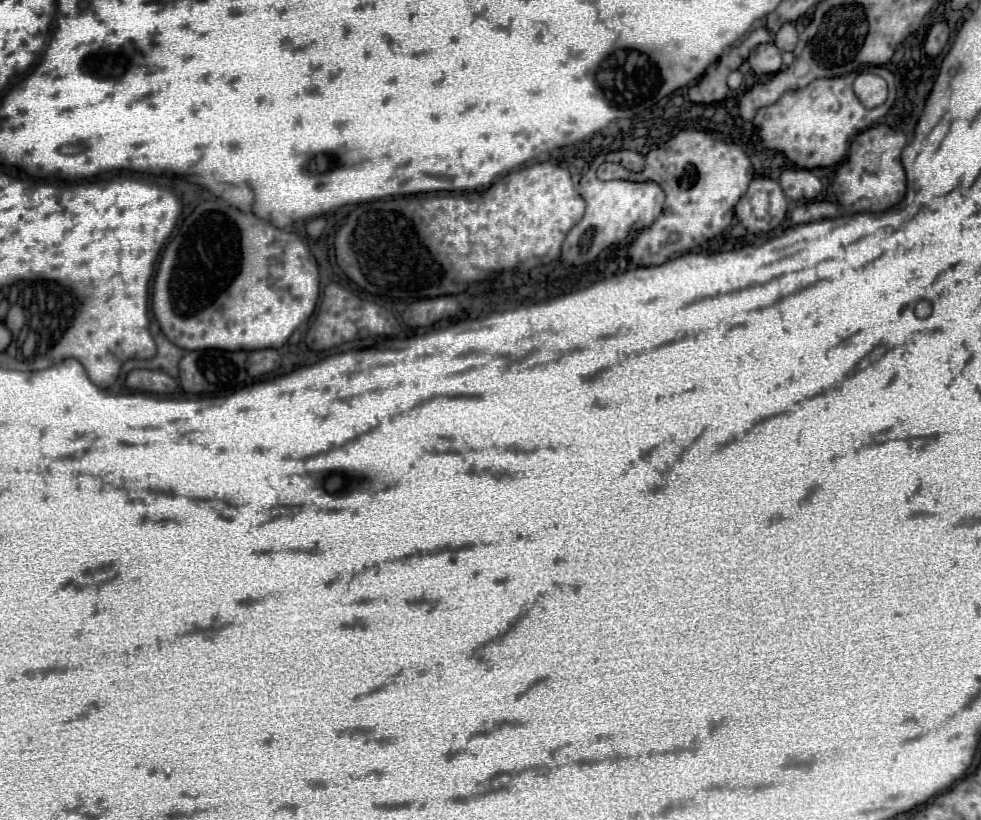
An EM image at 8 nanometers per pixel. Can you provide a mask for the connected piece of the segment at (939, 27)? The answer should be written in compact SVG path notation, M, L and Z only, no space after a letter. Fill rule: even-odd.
M944 21L934 23L932 29L930 29L930 33L928 33L928 39L926 39L926 53L932 55L932 57L936 57L944 49L944 45L948 41L948 33L950 31L948 31L948 25Z

